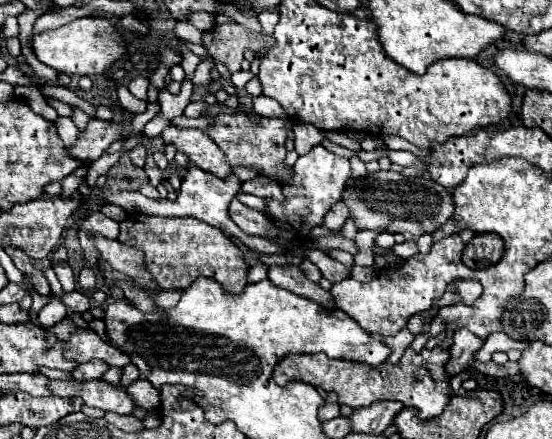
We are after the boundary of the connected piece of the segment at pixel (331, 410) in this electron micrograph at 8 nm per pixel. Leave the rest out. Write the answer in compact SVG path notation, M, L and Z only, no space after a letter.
M329 393L325 405L319 409L319 419L321 419L321 421L331 421L331 419L339 417L339 415L341 415L339 407L341 407L341 405L339 405L339 401L337 401L337 395L335 395L335 393Z

